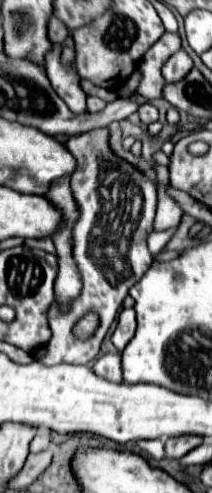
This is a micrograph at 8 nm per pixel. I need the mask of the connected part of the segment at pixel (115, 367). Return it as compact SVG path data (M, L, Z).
M105 354L105 356L101 356L91 366L91 370L97 376L101 376L101 378L105 378L109 382L117 382L117 384L123 382L123 376L121 376L121 356L119 354Z

